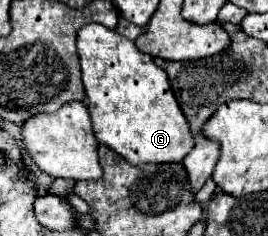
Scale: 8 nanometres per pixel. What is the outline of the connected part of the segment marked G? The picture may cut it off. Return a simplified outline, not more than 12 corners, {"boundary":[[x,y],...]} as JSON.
{"boundary":[[104,25],[78,31],[96,139],[128,163],[194,147],[168,75]]}

